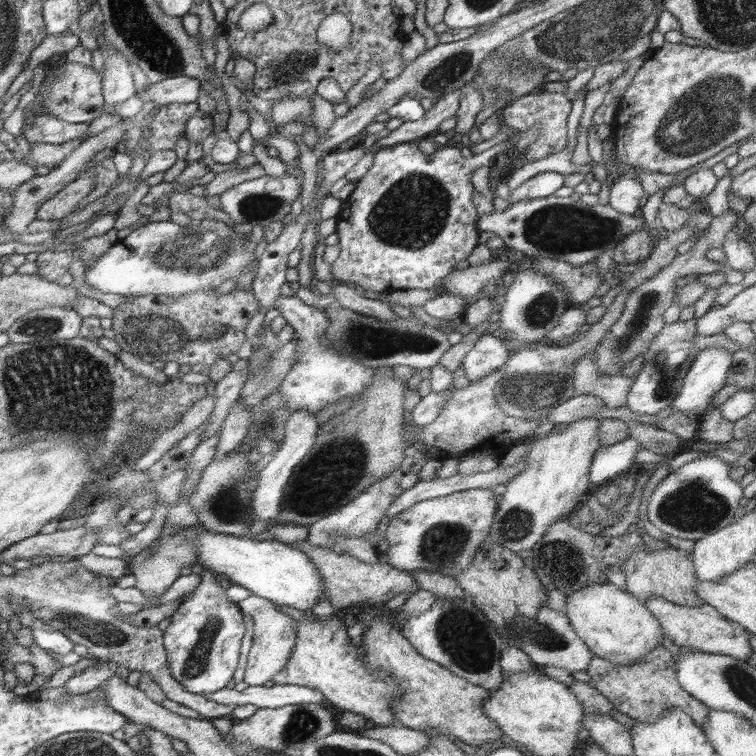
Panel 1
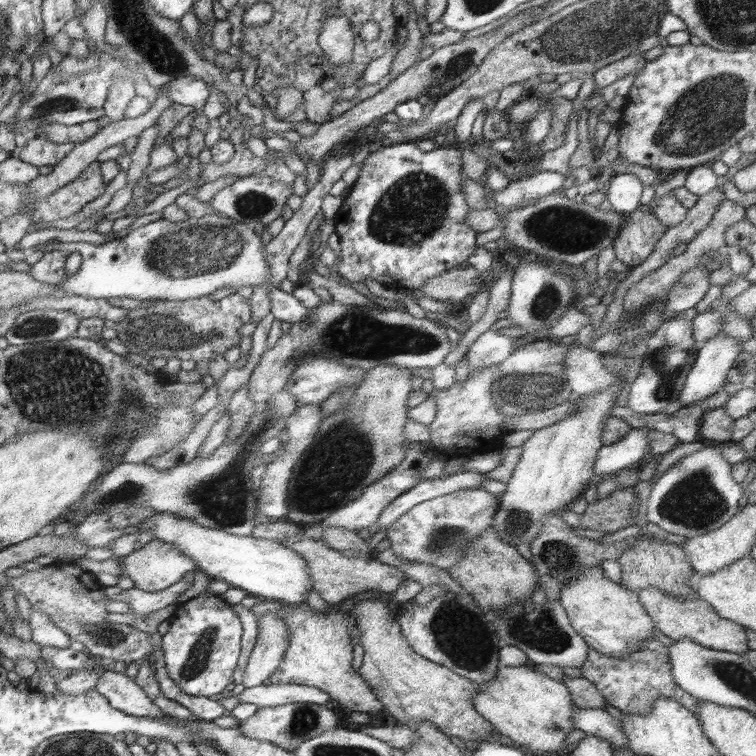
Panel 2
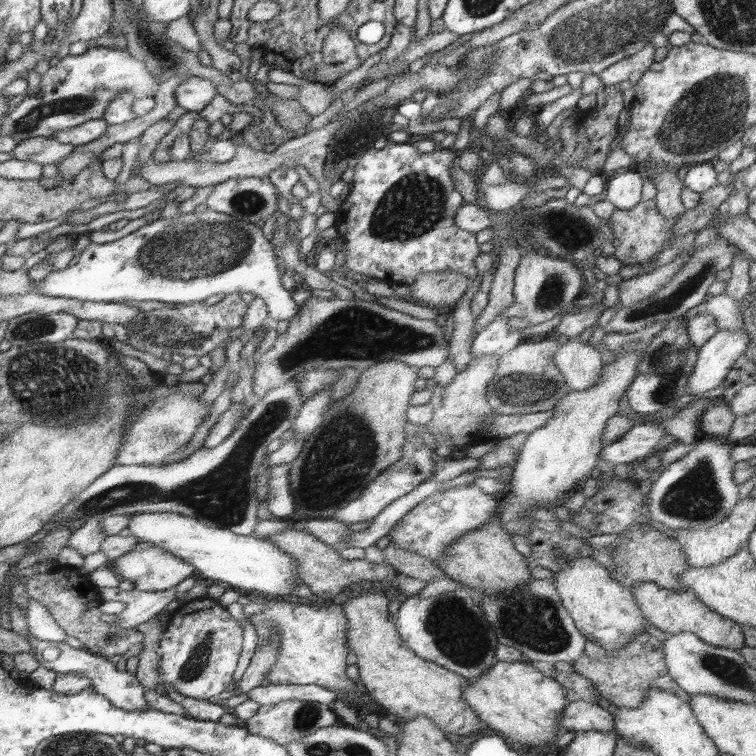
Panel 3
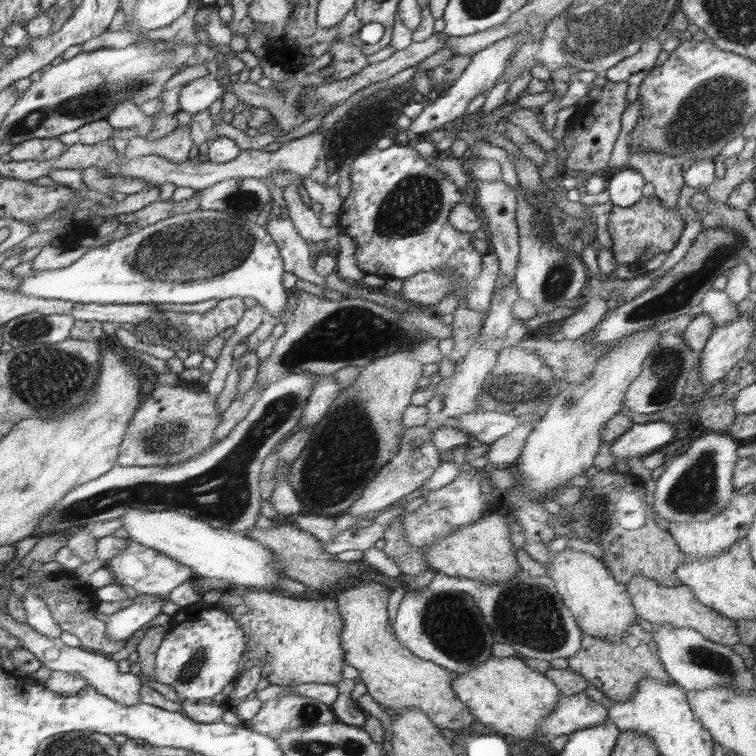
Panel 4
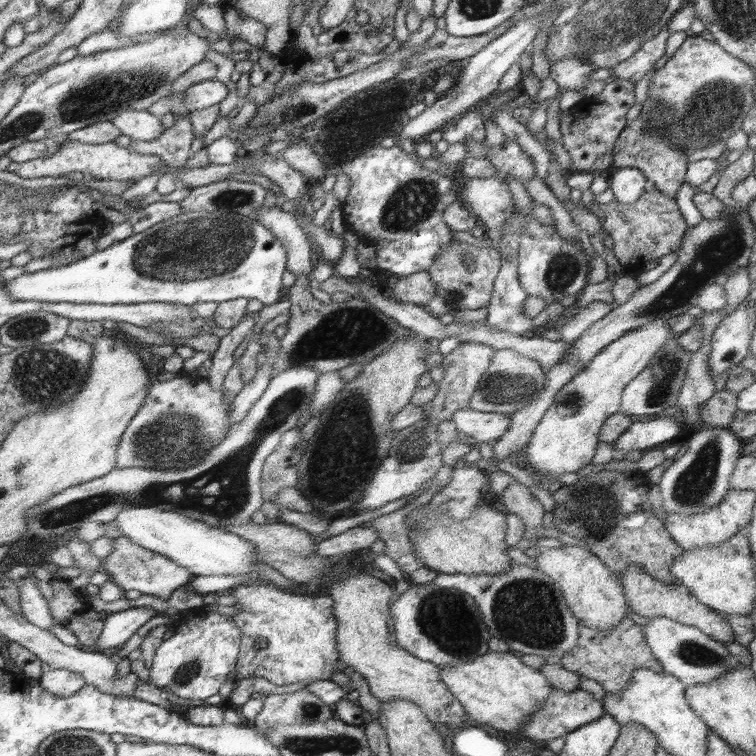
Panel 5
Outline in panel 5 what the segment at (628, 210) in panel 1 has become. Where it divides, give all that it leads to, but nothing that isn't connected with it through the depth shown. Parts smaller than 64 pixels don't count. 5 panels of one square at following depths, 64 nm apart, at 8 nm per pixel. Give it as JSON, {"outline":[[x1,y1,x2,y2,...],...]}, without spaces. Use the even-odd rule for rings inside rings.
{"outline":[[622,168,608,177,614,199,622,205,630,205,642,197,647,186,646,176,636,168]]}

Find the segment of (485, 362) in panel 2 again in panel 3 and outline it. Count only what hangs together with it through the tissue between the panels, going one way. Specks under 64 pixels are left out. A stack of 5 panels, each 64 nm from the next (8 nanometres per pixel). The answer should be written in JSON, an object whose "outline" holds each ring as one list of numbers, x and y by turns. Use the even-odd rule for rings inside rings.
{"outline":[[501,312,484,330,481,330,471,344,471,353,474,356,482,354,494,354,500,359,504,354,516,348,520,342,525,340,518,333,519,329,510,327,507,323,508,317]]}

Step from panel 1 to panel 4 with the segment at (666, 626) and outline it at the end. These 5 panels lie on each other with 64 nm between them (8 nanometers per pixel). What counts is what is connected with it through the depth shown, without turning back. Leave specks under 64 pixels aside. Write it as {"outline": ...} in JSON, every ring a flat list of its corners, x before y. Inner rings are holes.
{"outline":[[639,574,639,576,633,576,633,580,627,582,626,587,634,603,636,616,651,622,653,627,668,623,674,628,699,631,704,638,721,646,732,647,740,643,741,639,736,632,734,621,704,606,704,603,700,603,689,586,684,584,678,584,676,587,662,586,659,582]]}

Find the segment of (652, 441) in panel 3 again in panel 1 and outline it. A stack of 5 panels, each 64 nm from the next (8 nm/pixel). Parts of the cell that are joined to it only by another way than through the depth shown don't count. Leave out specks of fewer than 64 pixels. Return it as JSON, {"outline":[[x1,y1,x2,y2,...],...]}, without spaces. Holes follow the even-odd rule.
{"outline":[[630,436,612,446,601,444,591,464,592,490,624,475,624,472,634,464,634,455,640,448,639,442]]}

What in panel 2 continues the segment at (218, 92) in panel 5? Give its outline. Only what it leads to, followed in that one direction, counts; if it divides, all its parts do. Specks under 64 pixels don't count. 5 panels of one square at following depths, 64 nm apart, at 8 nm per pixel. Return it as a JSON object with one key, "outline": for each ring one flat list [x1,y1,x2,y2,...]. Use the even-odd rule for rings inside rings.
{"outline":[[181,76,172,79,165,84,165,87,159,87,163,90,170,101,184,106,195,106,201,109,210,96,210,85,202,80,198,80,193,76]]}

